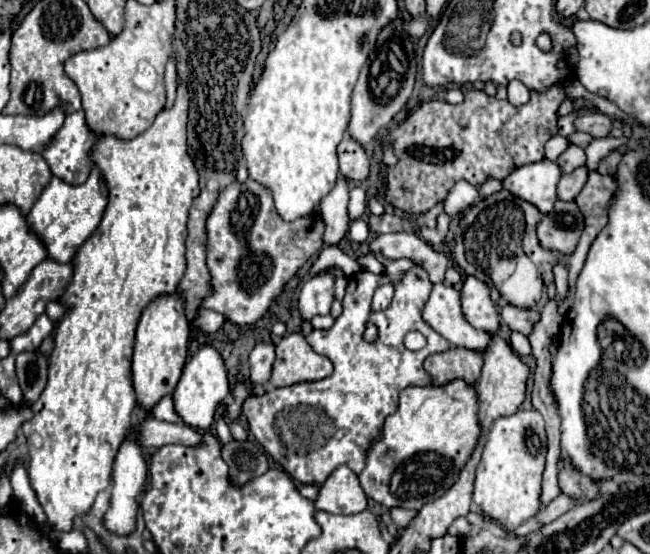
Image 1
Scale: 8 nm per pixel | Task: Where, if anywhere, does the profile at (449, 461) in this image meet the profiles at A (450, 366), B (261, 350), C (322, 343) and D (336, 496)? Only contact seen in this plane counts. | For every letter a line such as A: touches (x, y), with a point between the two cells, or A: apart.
A: touches (452, 380)
B: apart
C: touches (385, 420)
D: touches (361, 486)

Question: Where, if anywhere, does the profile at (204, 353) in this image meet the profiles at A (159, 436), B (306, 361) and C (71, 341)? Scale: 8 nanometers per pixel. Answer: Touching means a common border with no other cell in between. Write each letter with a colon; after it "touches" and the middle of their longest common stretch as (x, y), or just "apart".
A: touches (190, 426)
B: apart
C: apart

